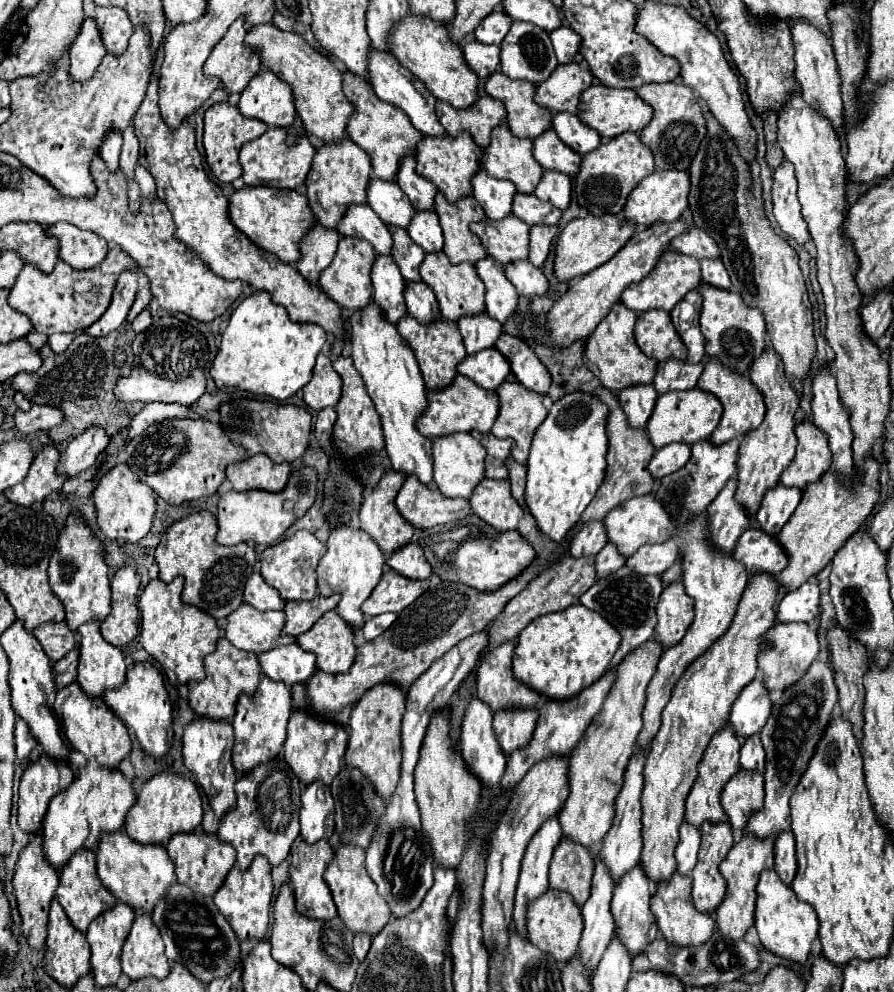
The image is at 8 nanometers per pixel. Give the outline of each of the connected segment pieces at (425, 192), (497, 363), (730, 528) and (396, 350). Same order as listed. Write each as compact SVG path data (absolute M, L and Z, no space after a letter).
M407 155L399 161L397 169L397 185L403 189L403 193L409 197L409 201L419 211L433 211L433 199L437 189L427 179L421 179L415 173L415 157Z
M489 347L475 355L467 355L457 363L457 371L485 389L497 389L509 375L509 363L505 363L505 357L501 357L495 347Z
M731 477L715 501L707 507L711 543L721 553L731 553L737 539L751 527L751 517L747 509L735 501L737 479Z
M375 301L365 305L361 311L355 311L349 317L349 327L351 327L351 359L365 381L375 411L381 417L385 451L391 459L393 469L405 471L407 475L417 475L423 483L431 483L433 481L431 439L423 437L415 429L419 411L425 411L427 391L425 383L421 381L421 371L411 347L397 333L397 327L385 319Z

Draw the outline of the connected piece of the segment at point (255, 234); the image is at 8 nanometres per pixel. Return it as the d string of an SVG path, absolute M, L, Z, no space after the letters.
M241 187L241 189L237 189L229 197L229 221L243 235L247 235L249 241L253 241L257 247L261 247L267 253L277 255L281 261L291 263L291 265L295 265L295 261L299 259L299 241L315 223L313 211L309 211L309 203L307 203L305 195L299 195L297 191L291 191L291 189L271 189L271 187Z

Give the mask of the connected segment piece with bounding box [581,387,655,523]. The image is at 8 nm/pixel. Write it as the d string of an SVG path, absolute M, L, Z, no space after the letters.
M601 387L591 391L591 395L595 395L597 399L601 399L607 407L609 407L609 415L607 415L607 435L609 435L609 451L607 451L607 469L605 469L605 479L601 483L601 487L597 489L595 499L589 503L587 511L581 517L581 523L589 521L589 519L603 519L613 507L617 507L623 499L631 499L637 495L645 495L653 491L653 477L647 471L649 459L655 453L655 447L651 445L647 431L645 429L635 429L629 425L619 399L613 391Z

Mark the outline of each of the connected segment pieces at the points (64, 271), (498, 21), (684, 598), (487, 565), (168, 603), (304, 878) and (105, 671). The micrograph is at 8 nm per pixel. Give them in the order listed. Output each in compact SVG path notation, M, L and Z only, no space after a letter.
M111 245L107 257L101 265L89 271L73 271L65 261L57 261L55 269L49 275L41 275L37 267L23 267L15 285L9 291L9 305L19 313L27 315L33 331L53 335L53 333L73 333L95 323L109 307L117 275L125 267L137 267L135 261L117 245Z
M493 11L491 15L487 15L479 25L477 29L473 31L475 39L479 43L493 43L493 45L499 45L503 35L507 35L511 27L511 19L509 15L505 15L503 11Z
M673 581L669 583L661 597L659 597L659 603L657 603L657 627L655 627L655 633L653 633L653 639L657 643L661 643L665 649L667 647L673 647L679 643L679 639L685 635L685 631L689 629L693 621L693 599L685 593L685 587L681 581Z
M469 515L465 519L465 525L455 521L441 525L441 545L439 527L419 531L417 543L423 547L433 575L441 577L443 581L463 583L485 593L497 591L505 583L517 579L535 561L535 549L529 547L519 531L495 531L477 515Z
M177 577L171 583L163 583L161 579L151 581L139 599L141 611L141 647L163 667L171 685L187 685L189 681L203 681L203 659L215 651L219 641L219 627L211 615L205 615L201 609L193 605L185 605L181 601L183 581Z
M301 841L291 851L289 881L291 881L293 895L295 895L295 905L297 905L297 911L301 915L307 915L311 919L327 921L327 919L337 917L335 903L333 903L333 899L329 895L329 889L325 887L325 881L323 881L323 871L329 865L329 859L333 859L333 847L329 845L329 841L321 841L321 843L313 843L313 845Z
M89 621L77 627L79 665L77 681L87 695L101 697L107 689L125 683L125 659L121 649L109 645L99 633L99 621Z

